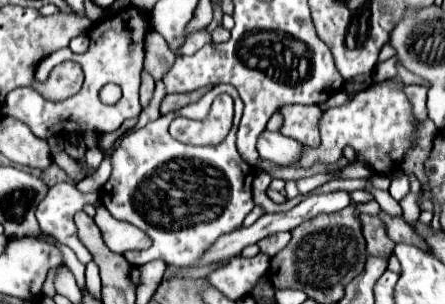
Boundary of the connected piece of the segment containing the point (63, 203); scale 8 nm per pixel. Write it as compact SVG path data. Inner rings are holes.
M57 183L37 207L37 221L41 229L57 237L59 243L69 245L81 263L89 263L91 253L79 241L73 217L75 213L83 211L85 205L99 207L99 193L83 193L75 183Z

